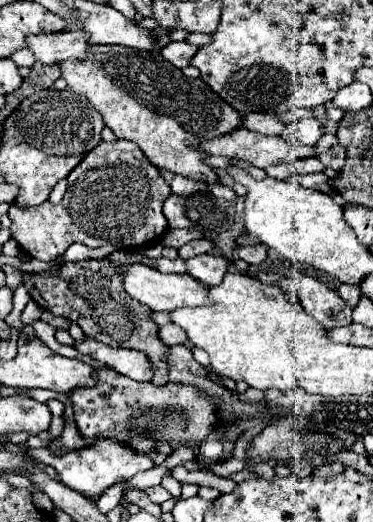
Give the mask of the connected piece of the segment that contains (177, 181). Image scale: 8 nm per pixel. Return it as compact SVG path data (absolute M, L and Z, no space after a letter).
M160 170L160 174L162 174L164 180L170 184L170 188L172 188L174 194L186 196L186 194L192 194L192 192L204 192L204 190L208 190L204 182L196 182L196 180L184 178L184 176L178 176L178 174L168 172L168 170Z

